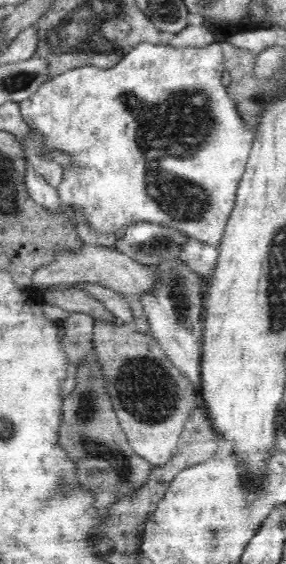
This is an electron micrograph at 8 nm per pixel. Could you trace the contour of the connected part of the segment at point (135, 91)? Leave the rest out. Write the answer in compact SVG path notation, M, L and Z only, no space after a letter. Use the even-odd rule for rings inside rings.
M143 42L132 48L131 52L127 52L114 68L81 66L51 77L51 80L45 82L33 96L20 103L20 110L29 127L44 137L47 147L67 152L74 159L72 167L63 168L63 180L57 186L61 203L65 206L75 206L82 209L91 226L92 233L95 234L96 232L99 235L103 233L114 234L116 230L125 228L129 224L152 222L176 228L191 238L218 248L228 219L236 206L236 192L256 138L256 130L245 125L243 117L239 115L237 110L236 102L229 96L227 88L223 86L221 79L224 70L226 70L225 57L223 57L221 43L214 42L197 48L173 48L169 45Z

